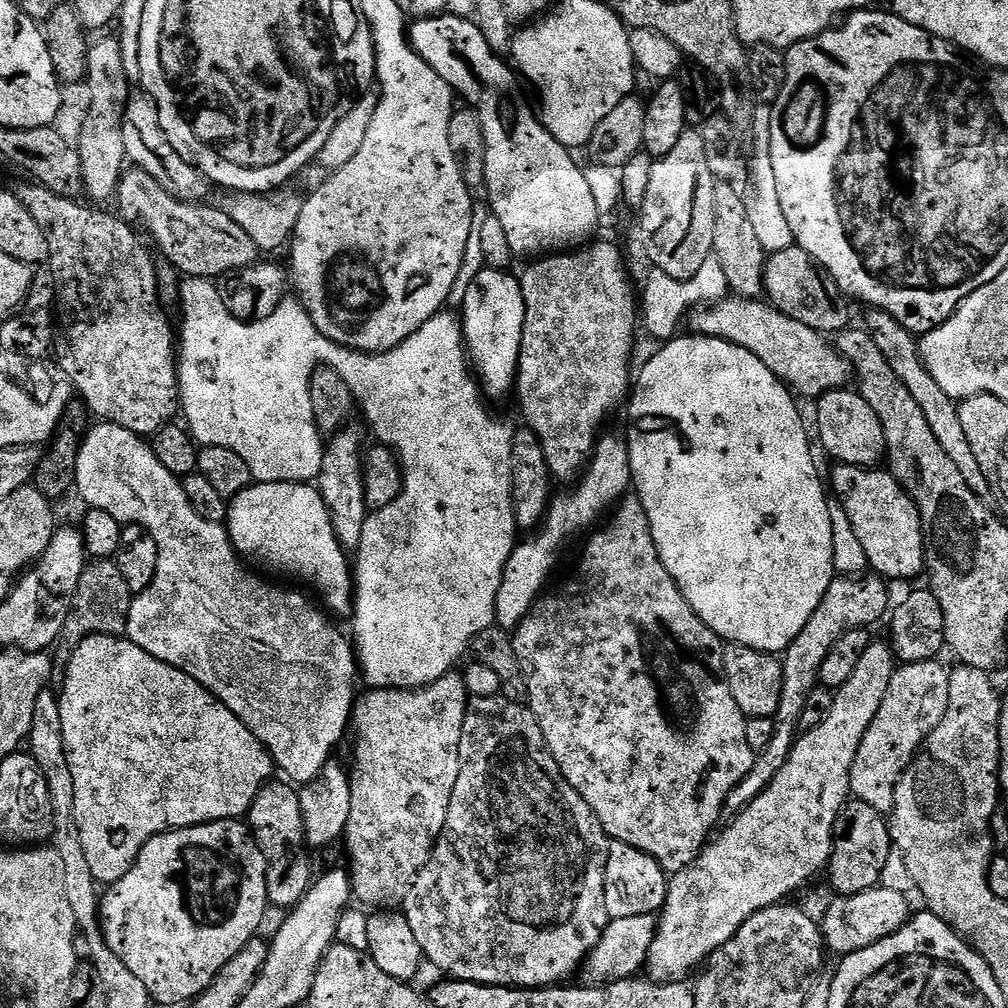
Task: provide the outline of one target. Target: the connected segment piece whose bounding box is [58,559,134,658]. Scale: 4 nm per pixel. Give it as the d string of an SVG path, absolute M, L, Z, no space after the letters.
M115 559L92 560L85 564L82 578L78 578L78 590L74 594L72 609L66 618L64 634L58 641L61 657L71 656L77 646L91 636L123 637L128 630L133 599L134 593L130 586L126 586L126 578L122 570L118 570Z

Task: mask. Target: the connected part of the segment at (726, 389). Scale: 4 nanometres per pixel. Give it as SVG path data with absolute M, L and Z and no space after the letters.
M677 335L657 347L660 349L645 362L644 369L641 372L639 369L635 377L634 391L626 404L628 416L632 419L632 425L626 431L632 488L646 510L654 546L666 570L680 587L681 594L696 611L696 616L702 618L702 622L706 622L706 626L710 626L710 630L714 630L714 634L718 634L728 644L741 644L769 654L783 654L792 645L794 638L802 634L802 626L810 622L814 610L818 610L822 598L826 598L826 590L830 590L832 581L838 576L834 562L834 526L832 508L828 504L829 493L825 481L824 484L820 481L820 472L812 457L812 444L808 441L804 420L792 401L794 396L788 385L779 380L754 353L742 346L713 336L684 335Z

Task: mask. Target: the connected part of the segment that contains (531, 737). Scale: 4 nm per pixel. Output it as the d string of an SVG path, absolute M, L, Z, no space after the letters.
M481 696L471 701L464 719L464 737L460 743L460 773L454 786L446 826L432 847L432 856L420 871L415 886L402 905L402 913L409 920L414 935L423 952L423 959L434 967L441 968L453 980L469 980L475 984L487 984L498 988L547 988L559 985L567 976L581 971L588 953L598 946L609 922L606 908L606 866L610 837L600 825L600 819L590 806L566 782L558 762L550 754L542 726L532 709L505 700L500 696Z

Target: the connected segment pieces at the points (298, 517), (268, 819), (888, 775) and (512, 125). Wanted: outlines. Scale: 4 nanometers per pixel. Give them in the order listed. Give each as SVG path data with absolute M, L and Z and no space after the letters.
M253 482L248 488L242 490L236 496L232 497L228 505L228 518L226 521L228 529L228 537L232 539L232 544L236 547L237 553L241 557L247 558L253 565L261 564L264 568L269 568L272 572L281 572L284 576L293 576L296 580L301 580L304 584L309 584L316 592L321 592L328 599L326 608L329 613L337 612L340 616L351 617L354 612L354 572L350 567L349 553L344 551L344 548L338 542L334 526L330 522L330 514L326 510L326 502L320 496L319 487L313 486L311 483L306 484L261 484Z
M272 782L272 790L268 792L263 789L260 792L262 798L262 806L251 808L246 817L246 823L258 842L260 849L266 854L268 862L268 903L273 909L284 908L283 910L291 910L296 907L309 888L314 883L314 871L312 872L312 860L308 857L310 853L310 845L304 839L304 818L302 816L302 802L300 801L299 791L291 783L288 782Z
M939 659L923 660L913 664L901 663L897 667L894 678L890 678L890 690L886 690L886 698L882 698L882 710L878 710L874 722L870 722L870 730L866 730L866 738L862 738L862 746L858 746L858 754L850 770L851 795L883 814L891 813L896 805L896 788L900 784L900 777L927 744L928 735L942 722L950 706L950 672L940 663Z
M448 15L417 19L413 23L416 25L411 25L410 28L410 43L421 58L449 84L453 93L457 97L465 96L468 99L465 101L482 118L482 130L486 134L486 204L491 215L496 216L506 229L506 238L510 241L513 257L540 258L545 254L560 254L565 250L579 249L595 237L592 235L602 223L600 211L594 202L594 193L586 182L585 169L579 168L572 157L575 155L564 148L562 142L554 138L554 134L545 130L544 121L538 115L537 109L528 105L528 100L520 89L521 81L513 65L486 42L475 19L468 17L467 20L464 16Z

